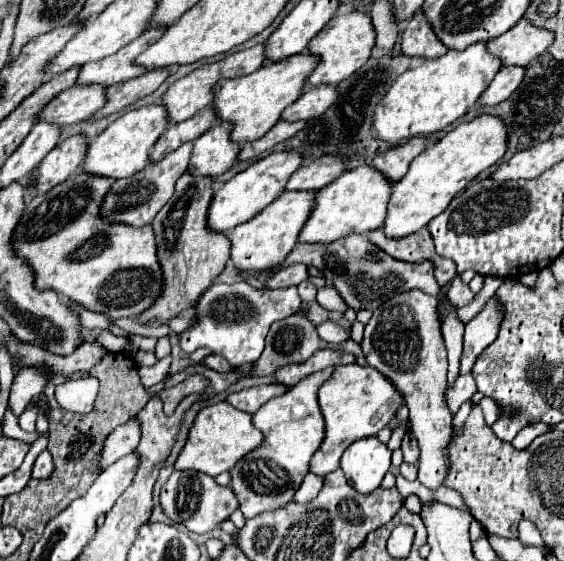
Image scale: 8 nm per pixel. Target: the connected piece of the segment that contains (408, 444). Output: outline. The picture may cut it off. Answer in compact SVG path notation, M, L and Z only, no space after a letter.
M405 433L403 443L401 443L401 451L403 451L403 459L407 463L417 463L419 447L417 447L417 441L413 441L413 435L411 433Z

